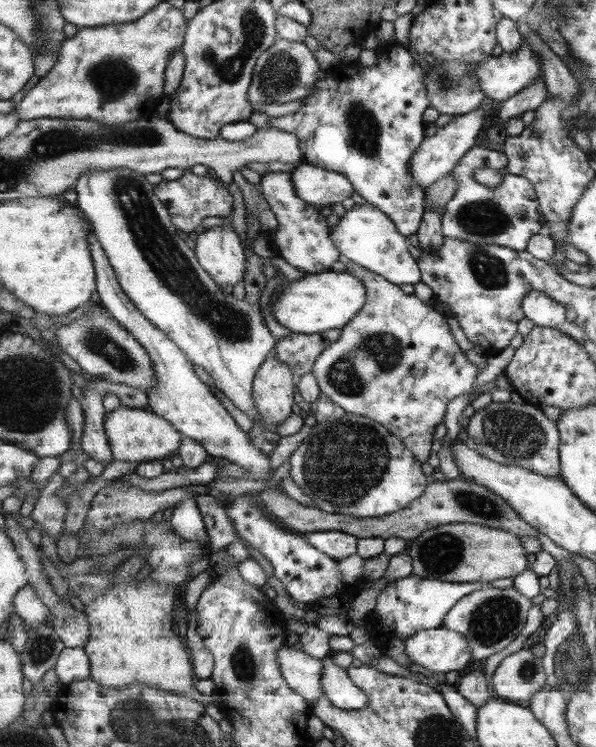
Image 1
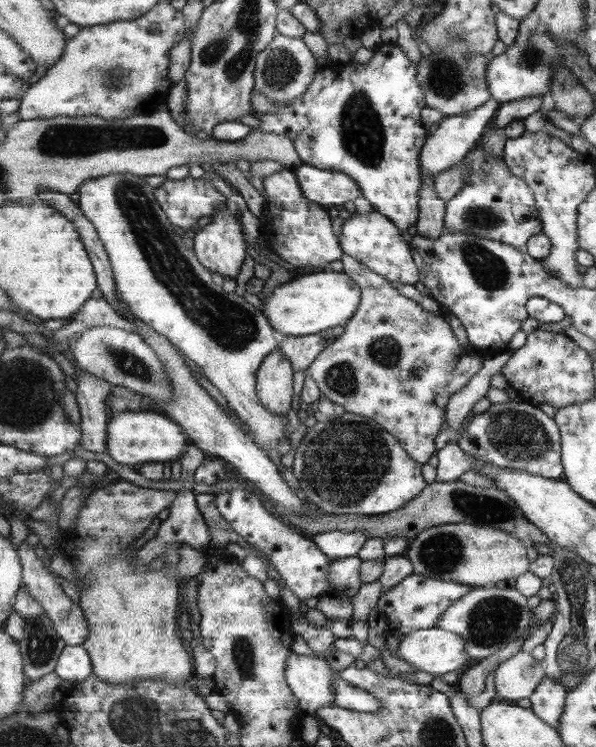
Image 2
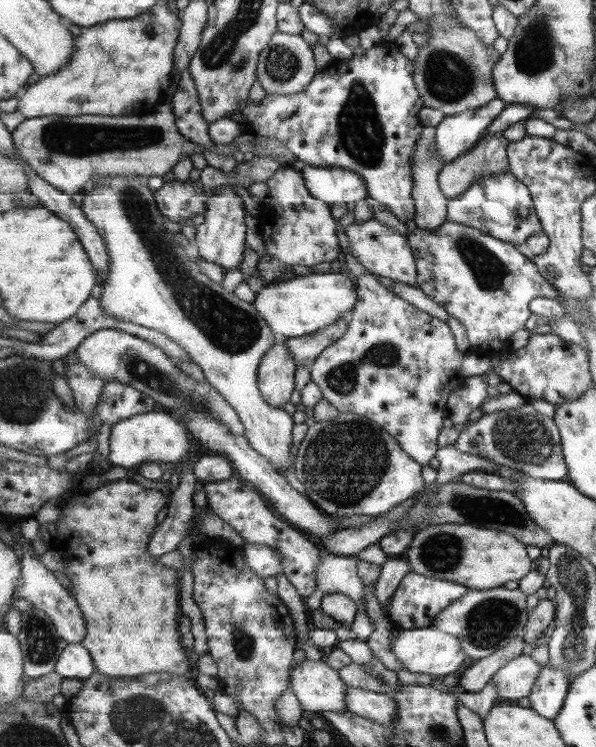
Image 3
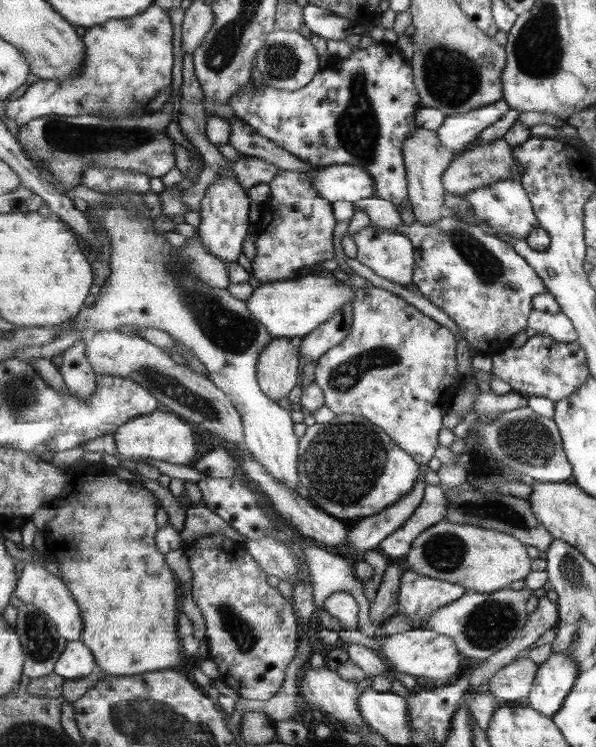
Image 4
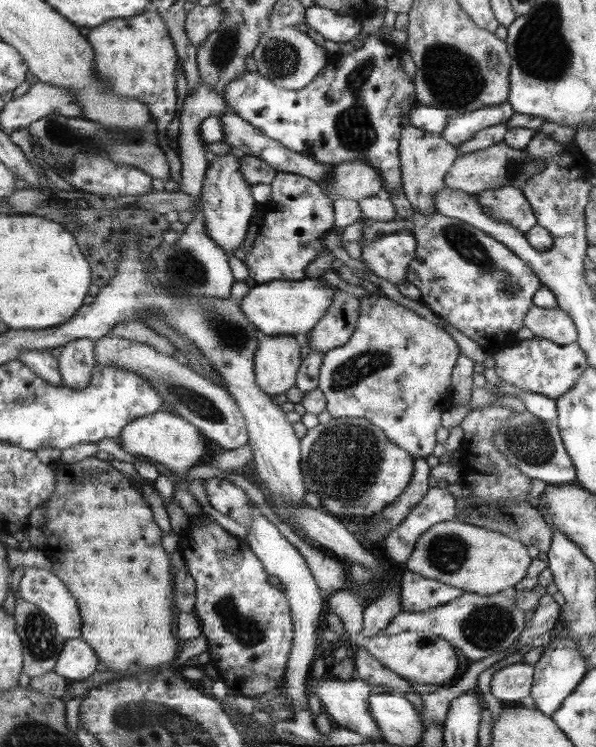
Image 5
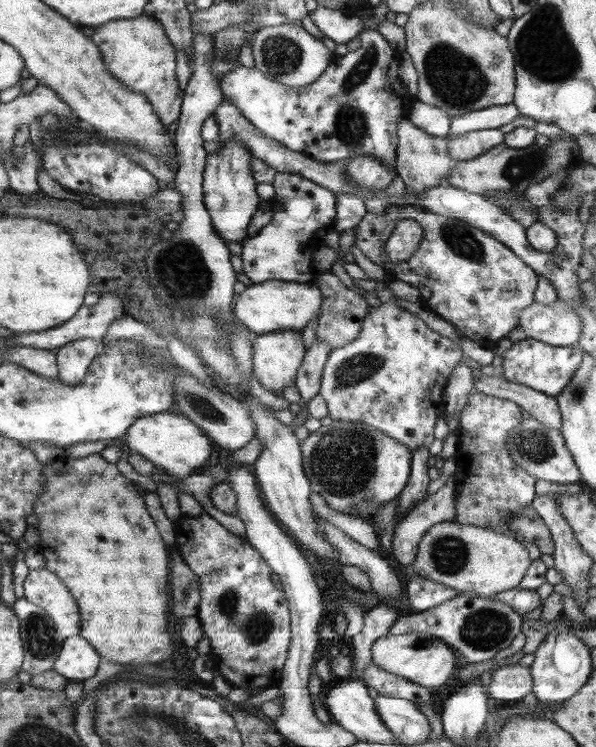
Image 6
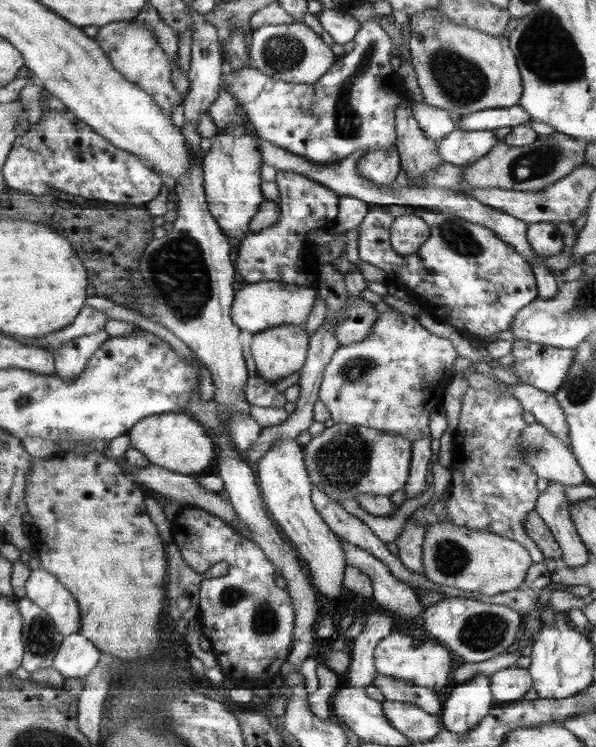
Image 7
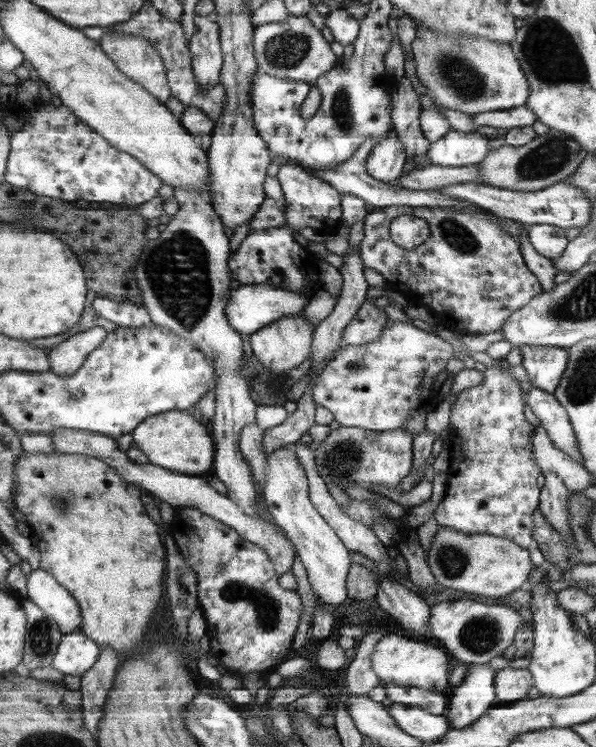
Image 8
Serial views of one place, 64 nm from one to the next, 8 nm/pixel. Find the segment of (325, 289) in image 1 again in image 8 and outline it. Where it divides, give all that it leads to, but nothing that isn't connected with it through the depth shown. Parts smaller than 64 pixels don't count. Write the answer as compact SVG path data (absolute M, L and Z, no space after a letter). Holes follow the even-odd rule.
M268 284L242 285L232 293L232 301L228 301L226 313L232 326L238 332L254 334L269 324L279 322L285 316L301 316L308 305L310 294L286 292Z

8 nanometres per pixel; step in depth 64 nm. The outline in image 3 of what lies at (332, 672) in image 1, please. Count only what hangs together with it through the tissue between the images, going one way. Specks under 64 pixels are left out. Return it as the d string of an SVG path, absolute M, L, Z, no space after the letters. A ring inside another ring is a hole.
M355 687L348 688L345 690L345 702L349 712L360 718L374 720L376 724L392 730L392 722L396 718L396 702L387 694Z

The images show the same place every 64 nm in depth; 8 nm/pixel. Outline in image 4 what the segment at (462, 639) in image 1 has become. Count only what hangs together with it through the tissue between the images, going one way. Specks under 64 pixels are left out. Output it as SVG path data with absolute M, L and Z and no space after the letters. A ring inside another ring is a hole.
M422 626L416 629L408 629L395 635L383 637L366 636L356 629L341 629L339 638L344 643L353 642L370 647L372 650L379 645L382 646L382 654L388 657L394 664L393 670L410 674L417 678L437 678L439 682L444 683L446 680L455 681L460 670L460 652L458 645L452 637L444 633L436 632L434 629Z

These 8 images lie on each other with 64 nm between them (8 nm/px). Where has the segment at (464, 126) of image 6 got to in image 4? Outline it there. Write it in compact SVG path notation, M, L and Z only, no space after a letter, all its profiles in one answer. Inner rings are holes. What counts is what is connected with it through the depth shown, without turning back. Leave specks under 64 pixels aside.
M503 98L494 104L471 111L446 116L436 134L442 146L453 154L464 153L475 146L481 133L491 124L503 118L511 106Z

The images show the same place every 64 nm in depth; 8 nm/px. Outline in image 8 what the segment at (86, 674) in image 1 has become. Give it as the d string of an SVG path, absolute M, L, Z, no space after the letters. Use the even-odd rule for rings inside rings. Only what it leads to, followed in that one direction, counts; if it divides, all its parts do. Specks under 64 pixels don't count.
M80 630L65 635L53 666L68 676L82 676L99 660L102 648Z

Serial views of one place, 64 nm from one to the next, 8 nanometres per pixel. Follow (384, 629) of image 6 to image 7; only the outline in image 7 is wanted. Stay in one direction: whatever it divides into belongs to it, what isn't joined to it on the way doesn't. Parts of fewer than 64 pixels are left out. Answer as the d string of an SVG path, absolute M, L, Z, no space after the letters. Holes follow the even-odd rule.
M382 608L366 618L362 632L349 641L352 656L351 667L344 678L346 683L362 688L372 685L373 676L377 671L374 658L377 642L392 633L392 628L392 614Z

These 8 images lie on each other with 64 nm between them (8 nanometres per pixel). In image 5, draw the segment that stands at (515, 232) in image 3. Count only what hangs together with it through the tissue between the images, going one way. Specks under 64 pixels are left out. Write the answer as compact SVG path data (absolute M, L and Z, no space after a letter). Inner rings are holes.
M506 185L476 195L476 200L490 218L506 223L524 235L540 224L537 211L524 189Z

